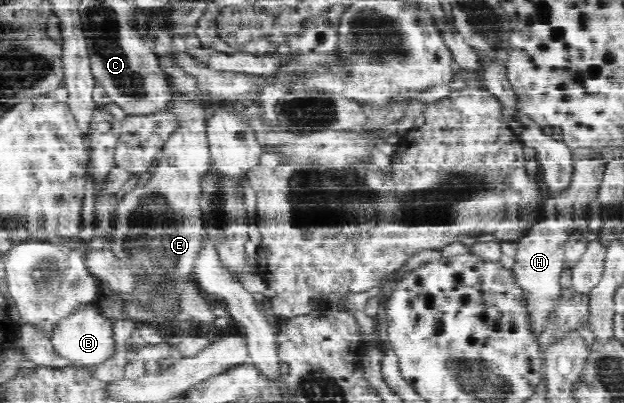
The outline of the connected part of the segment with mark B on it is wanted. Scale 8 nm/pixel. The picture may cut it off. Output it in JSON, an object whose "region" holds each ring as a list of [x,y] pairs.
{"region":[[[94,304],[84,306],[81,310],[62,318],[51,341],[54,350],[61,358],[71,362],[75,367],[84,368],[91,375],[97,373],[99,366],[105,365],[119,352],[113,320],[105,318]]]}

